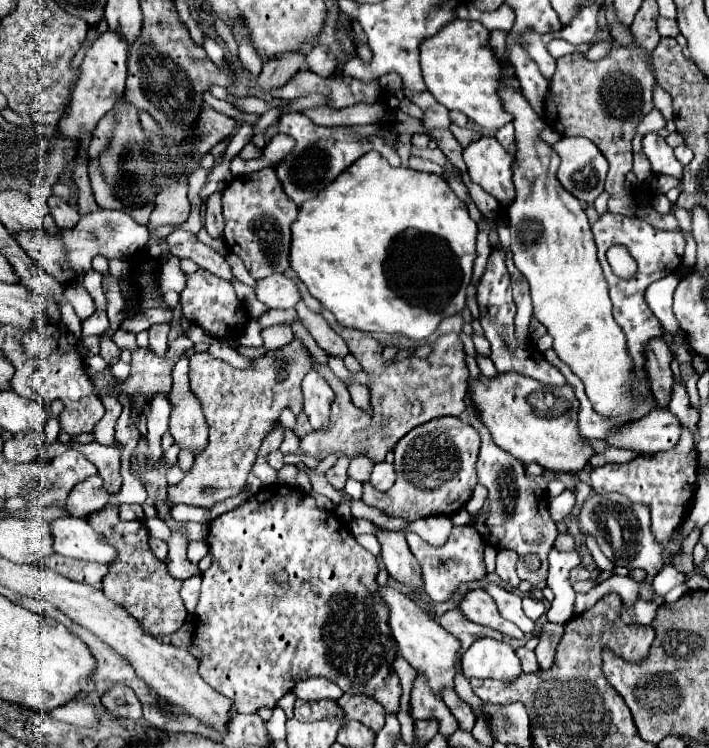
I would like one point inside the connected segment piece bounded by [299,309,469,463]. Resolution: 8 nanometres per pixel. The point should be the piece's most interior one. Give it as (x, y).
(405, 394)

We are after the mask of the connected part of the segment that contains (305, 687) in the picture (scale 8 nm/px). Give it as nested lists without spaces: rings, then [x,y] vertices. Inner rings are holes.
[[[321,677],[299,681],[293,687],[293,693],[297,695],[297,699],[303,699],[303,701],[339,699],[343,695],[343,691],[335,683],[329,683],[329,679],[321,679]]]

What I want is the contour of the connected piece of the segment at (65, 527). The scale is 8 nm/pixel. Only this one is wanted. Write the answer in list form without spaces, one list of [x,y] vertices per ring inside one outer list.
[[[61,517],[51,523],[53,529],[53,549],[59,555],[97,561],[97,563],[113,563],[117,559],[117,551],[107,543],[103,535],[89,527],[87,519],[79,517]]]

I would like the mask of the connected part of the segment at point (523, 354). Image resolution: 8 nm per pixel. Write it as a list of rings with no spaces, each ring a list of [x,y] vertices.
[[[503,249],[493,251],[489,255],[487,271],[485,271],[485,275],[479,283],[479,289],[477,289],[477,304],[480,310],[479,322],[485,331],[485,337],[491,343],[491,359],[493,359],[499,373],[517,371],[517,373],[521,373],[525,377],[533,377],[545,385],[563,385],[565,383],[565,377],[553,365],[549,365],[545,361],[543,353],[539,353],[533,345],[521,347],[519,343],[515,343],[513,317],[515,317],[517,307],[511,297],[511,283],[509,283],[509,273],[505,267],[505,251]]]

